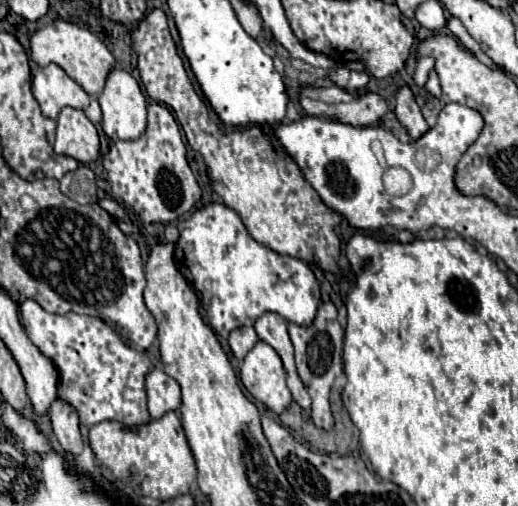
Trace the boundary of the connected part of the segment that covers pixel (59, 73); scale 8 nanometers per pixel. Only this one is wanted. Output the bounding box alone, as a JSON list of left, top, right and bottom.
[32,64,90,120]

